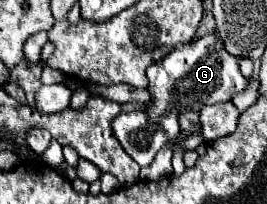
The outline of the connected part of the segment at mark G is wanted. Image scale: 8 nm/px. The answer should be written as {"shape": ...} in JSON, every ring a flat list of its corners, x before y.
{"shape":[[210,32,198,40,176,46,166,58,154,62,146,70,150,92,148,108,134,110,130,114,118,114,112,122,114,136,142,168,150,166,154,156,180,134,180,112,200,111,204,106,226,102,248,88,248,80,242,76,238,62,240,58,234,58,226,46,222,46,218,32]]}

